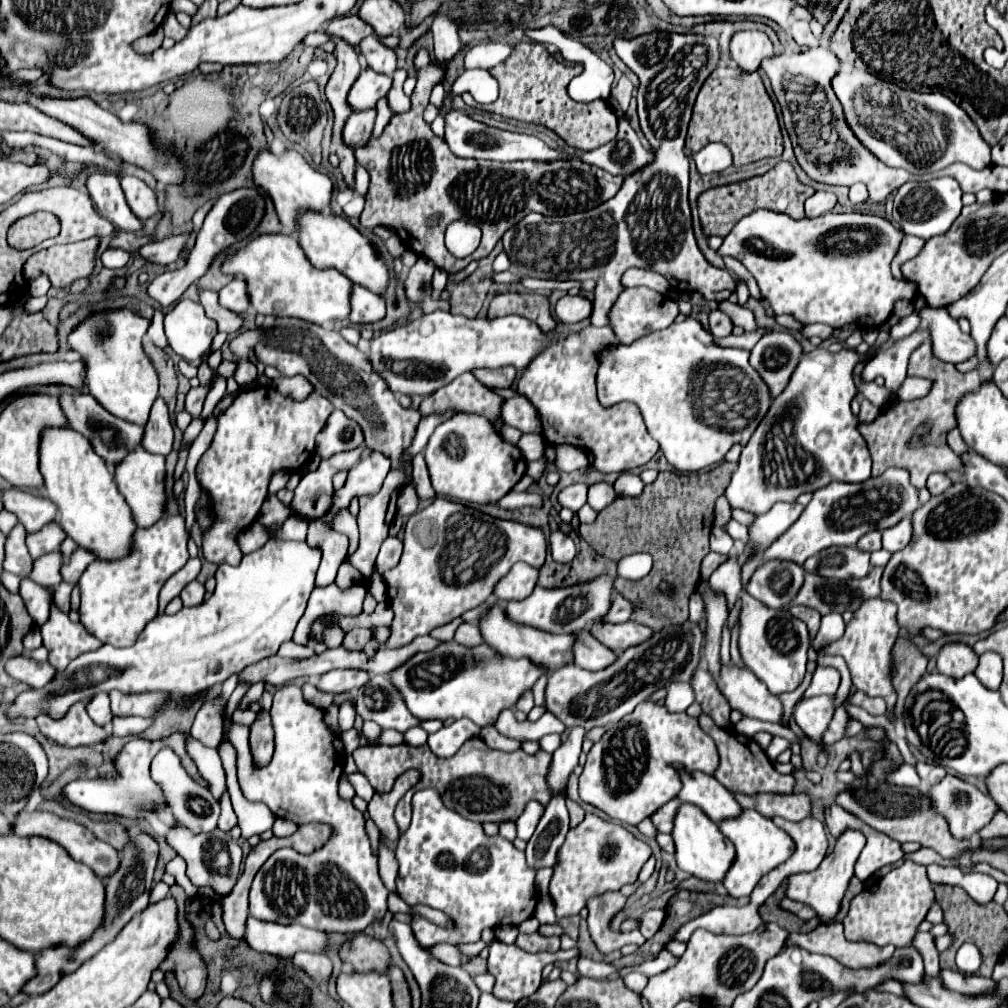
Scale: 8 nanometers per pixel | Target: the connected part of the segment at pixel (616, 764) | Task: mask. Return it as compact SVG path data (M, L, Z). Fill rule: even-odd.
M644 701L624 719L620 719L620 723L610 727L598 743L592 745L584 771L580 775L580 799L602 809L612 819L638 825L642 819L656 813L664 803L672 801L682 789L680 769L676 769L674 765L680 765L682 771L704 771L708 775L714 775L718 763L720 755L716 751L716 745L702 731L696 717L690 717L686 713L670 713L660 703Z

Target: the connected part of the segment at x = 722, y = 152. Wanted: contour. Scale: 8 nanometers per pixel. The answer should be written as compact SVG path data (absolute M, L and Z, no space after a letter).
M710 143L698 153L692 155L694 163L698 167L700 175L710 175L710 173L722 173L732 165L732 155L724 143Z

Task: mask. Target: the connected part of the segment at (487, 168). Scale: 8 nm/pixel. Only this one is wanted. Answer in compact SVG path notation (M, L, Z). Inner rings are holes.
M426 51L416 55L416 67L418 83L412 93L412 109L408 113L392 115L378 139L356 149L358 165L370 173L370 189L360 215L362 227L386 225L394 229L404 245L416 255L430 259L436 267L442 267L448 273L458 273L472 259L490 255L500 237L530 211L542 215L586 211L612 199L620 191L624 181L620 175L608 175L606 171L582 161L498 163L460 159L452 155L448 143L442 137L436 137L422 117L430 91L436 81L442 81L444 71L430 65ZM434 215L438 215L438 223L428 225L428 219ZM464 217L470 217L470 221L482 229L482 243L474 255L458 259L444 245L444 229L450 221Z

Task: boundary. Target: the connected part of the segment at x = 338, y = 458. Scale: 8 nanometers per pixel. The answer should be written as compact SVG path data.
M362 449L336 453L330 459L322 461L316 471L306 473L294 491L294 499L290 503L292 511L304 519L322 517L332 503L332 475L338 471L348 471L360 459L360 455Z

